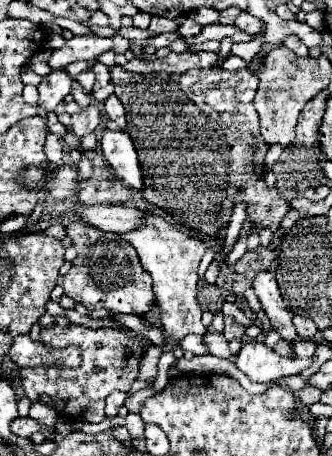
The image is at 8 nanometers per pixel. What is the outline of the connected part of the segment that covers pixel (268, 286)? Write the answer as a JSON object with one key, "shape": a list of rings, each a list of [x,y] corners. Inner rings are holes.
{"shape":[[[273,270],[259,272],[255,276],[255,280],[253,280],[253,288],[255,288],[255,294],[257,294],[259,302],[261,302],[261,308],[265,310],[265,314],[271,320],[273,328],[281,334],[281,338],[293,340],[297,336],[297,332],[293,330],[291,314],[285,308],[283,298],[279,294],[277,280],[275,280],[275,272]]]}

